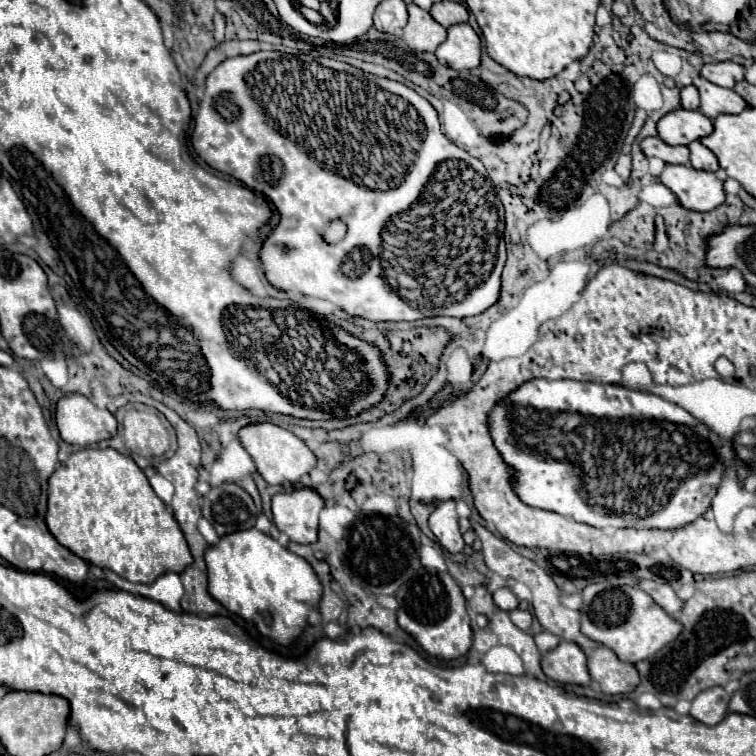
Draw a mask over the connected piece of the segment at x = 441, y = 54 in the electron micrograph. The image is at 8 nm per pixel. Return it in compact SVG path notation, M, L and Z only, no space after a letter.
M469 23L451 25L451 29L447 29L447 39L435 51L439 63L457 71L479 67L479 55L481 39Z

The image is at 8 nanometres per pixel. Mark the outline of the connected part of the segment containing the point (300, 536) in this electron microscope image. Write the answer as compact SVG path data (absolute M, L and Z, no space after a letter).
M313 489L277 493L273 497L273 523L295 543L315 543L321 509L323 499Z

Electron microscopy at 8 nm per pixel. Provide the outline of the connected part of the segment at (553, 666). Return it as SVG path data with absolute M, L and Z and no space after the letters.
M561 641L553 651L543 655L543 673L559 683L589 685L591 675L587 671L587 657L577 643Z

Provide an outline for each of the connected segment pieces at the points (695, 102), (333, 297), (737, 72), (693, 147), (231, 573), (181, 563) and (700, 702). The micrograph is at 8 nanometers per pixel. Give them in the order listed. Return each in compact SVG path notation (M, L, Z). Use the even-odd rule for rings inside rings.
M687 85L681 89L681 107L683 109L699 109L699 91L695 85Z
M259 51L253 55L227 59L207 77L205 97L201 99L199 111L195 115L191 143L197 155L207 161L209 167L235 177L257 193L263 193L275 203L277 211L281 213L279 225L273 229L259 253L265 275L273 287L333 301L343 311L371 321L423 319L423 313L419 313L419 309L411 309L411 305L407 305L407 301L403 301L403 297L399 297L399 293L395 293L395 289L391 289L383 277L383 269L379 265L379 255L383 253L383 225L393 215L403 213L411 207L411 203L427 185L427 177L431 177L439 161L461 159L475 171L486 171L480 160L459 149L441 133L441 123L435 107L403 83L381 79L377 75L369 77L357 67L325 57L289 57L285 53L273 51ZM259 105L265 109L265 113L269 113L269 119L273 119L275 125L263 117L263 109L259 109ZM291 139L295 139L315 161L311 161L311 157L307 157L307 153L303 153L303 149L299 149L299 145L295 145ZM337 219L347 225L343 241L323 241L323 229Z
M733 61L709 63L709 65L703 65L701 69L701 75L707 81L721 85L721 87L733 87L737 81L743 81L743 73L745 73L745 67Z
M693 141L687 147L691 151L691 165L695 169L701 169L701 171L717 171L719 169L717 157L701 141Z
M253 527L221 537L219 545L205 551L205 561L209 569L209 593L215 601L255 625L261 637L277 645L289 647L299 641L307 627L309 611L317 609L323 595L323 585L303 557Z
M85 447L85 449L79 449L79 451L71 453L69 459L67 459L67 463L59 465L59 467L53 471L53 475L49 477L49 505L47 505L47 517L45 517L45 519L47 519L47 527L49 527L51 535L53 535L63 547L67 547L71 553L75 553L77 557L85 559L87 563L91 563L91 565L95 565L95 567L109 569L109 571L113 571L113 573L117 573L117 575L121 575L121 577L125 577L125 579L129 579L129 581L133 581L133 583L149 583L149 581L153 581L159 573L163 573L163 571L181 571L183 567L191 565L191 561L193 561L193 559L191 559L191 553L189 553L189 547L187 547L187 541L185 541L185 537L183 537L183 531L179 529L179 523L175 521L173 513L171 513L171 511L165 507L165 503L155 495L153 487L149 485L145 473L137 467L137 463L135 463L129 455L121 455L121 453L115 451L115 449L89 449L89 447Z
M711 687L693 699L689 715L705 725L717 725L727 713L727 705L729 693L723 687Z

